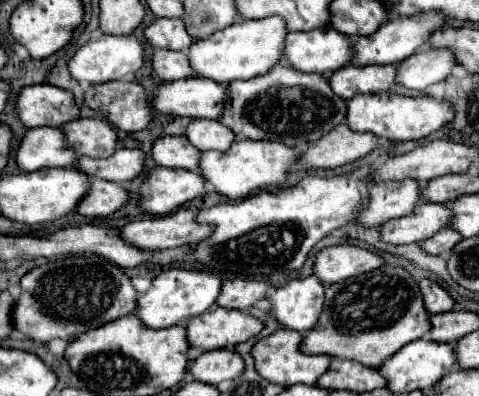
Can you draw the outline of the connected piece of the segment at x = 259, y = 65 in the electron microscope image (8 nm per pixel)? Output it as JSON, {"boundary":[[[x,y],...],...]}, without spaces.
{"boundary":[[[265,17],[255,21],[243,19],[221,31],[215,31],[205,41],[195,41],[189,49],[191,67],[195,69],[197,75],[225,85],[237,79],[251,79],[265,75],[283,59],[285,35],[287,35],[287,23],[283,17]]]}

